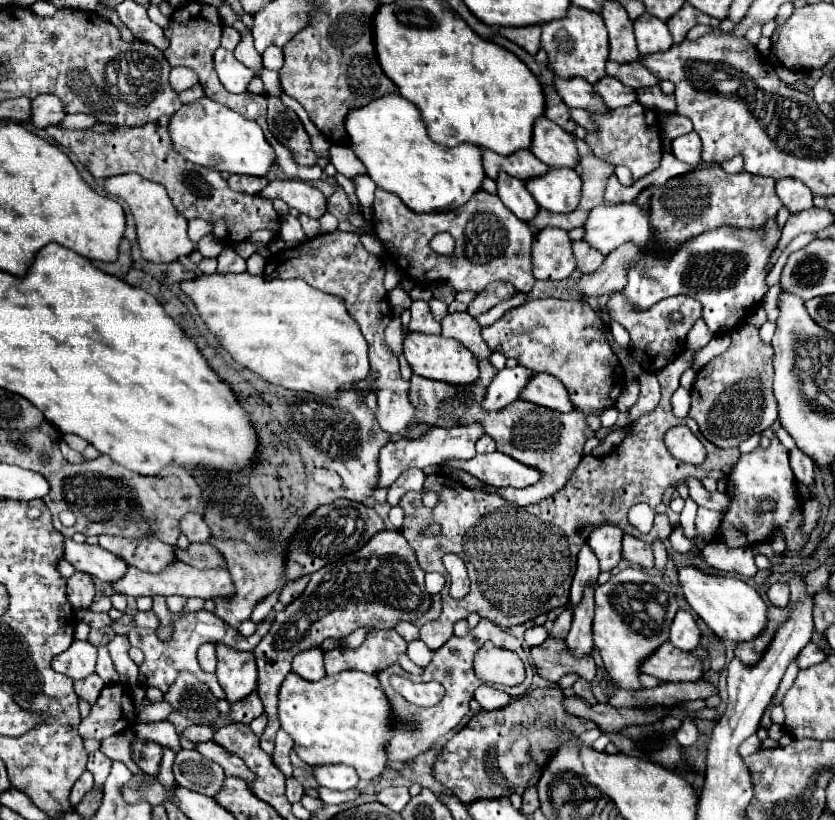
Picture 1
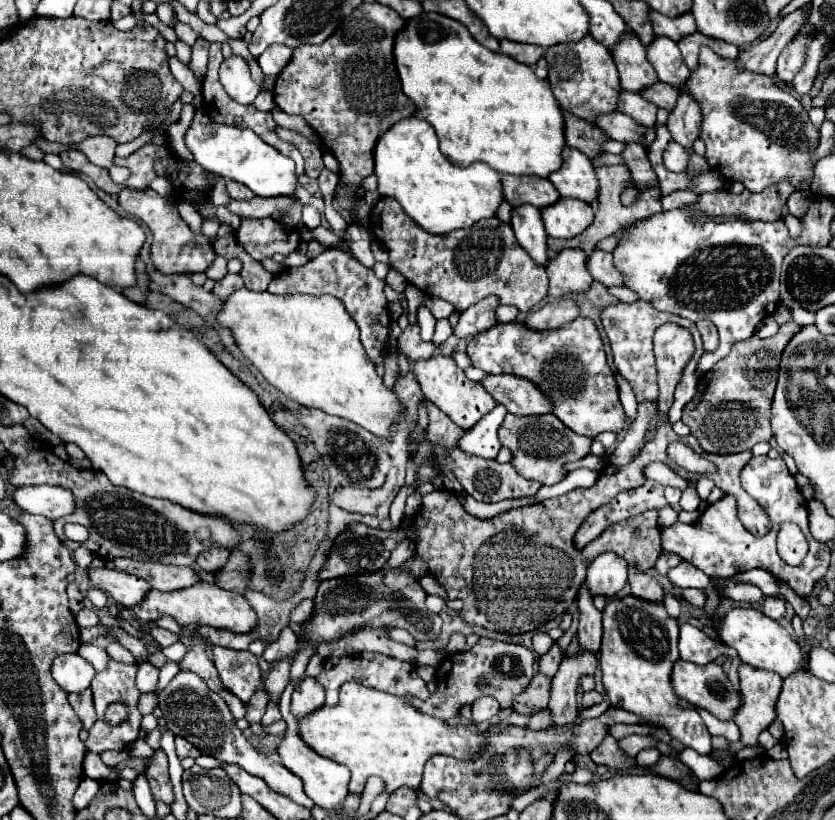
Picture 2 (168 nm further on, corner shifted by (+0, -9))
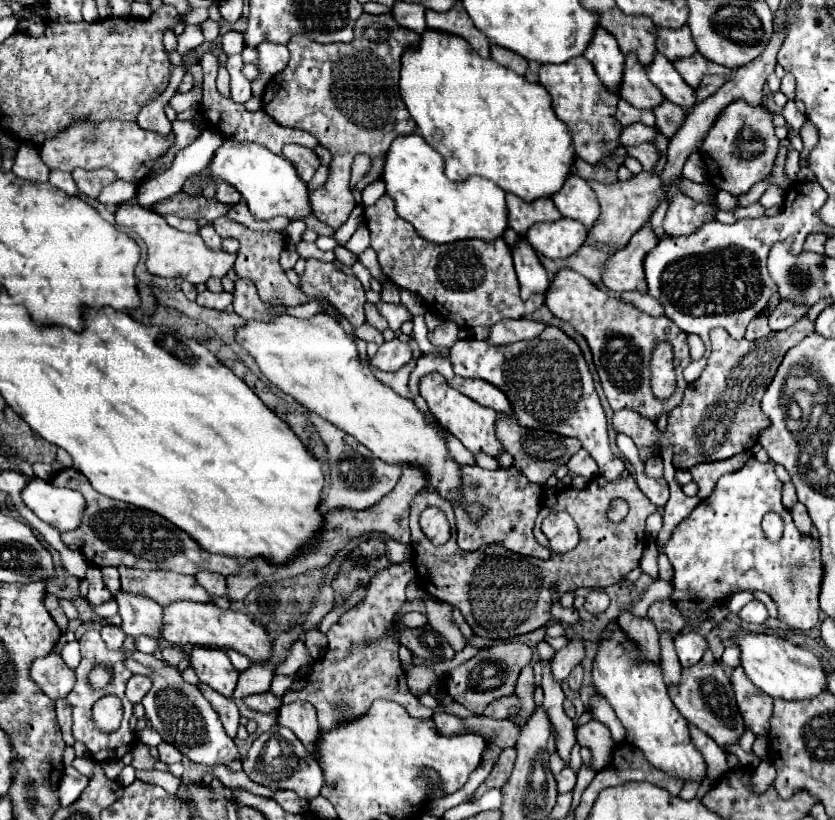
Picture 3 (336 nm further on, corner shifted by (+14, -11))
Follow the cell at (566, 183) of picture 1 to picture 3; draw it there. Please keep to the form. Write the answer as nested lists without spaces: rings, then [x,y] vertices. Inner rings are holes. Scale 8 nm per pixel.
[[[560,218],[556,224],[536,224],[536,228],[528,232],[526,240],[538,254],[558,260],[576,254],[586,236],[588,230],[584,224]]]

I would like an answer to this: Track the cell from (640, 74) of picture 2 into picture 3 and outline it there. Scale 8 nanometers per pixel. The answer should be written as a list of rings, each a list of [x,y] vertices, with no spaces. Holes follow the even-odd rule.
[[[632,54],[626,56],[620,98],[628,100],[632,106],[642,108],[642,110],[654,110],[656,106],[660,106],[666,100],[664,94],[654,84],[650,84],[644,66]]]

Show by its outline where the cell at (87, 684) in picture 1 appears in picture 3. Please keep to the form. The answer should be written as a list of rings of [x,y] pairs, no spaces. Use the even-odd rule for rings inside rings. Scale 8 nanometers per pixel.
[[[66,698],[56,700],[56,712],[58,712],[58,724],[60,724],[60,730],[62,730],[64,742],[66,742],[66,746],[72,746],[74,744],[74,736],[72,736],[72,708],[70,708]]]

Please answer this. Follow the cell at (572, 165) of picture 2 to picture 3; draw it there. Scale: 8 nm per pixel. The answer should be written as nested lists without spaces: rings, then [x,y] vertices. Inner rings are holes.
[[[578,174],[568,178],[568,184],[554,196],[554,204],[562,216],[582,222],[586,228],[592,228],[600,216],[600,204],[592,188]]]

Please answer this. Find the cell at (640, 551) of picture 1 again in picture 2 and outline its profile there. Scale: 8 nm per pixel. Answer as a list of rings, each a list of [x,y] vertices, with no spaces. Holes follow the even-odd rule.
[[[628,566],[628,582],[632,586],[632,594],[640,598],[650,598],[650,600],[662,600],[662,586],[656,582],[656,578],[648,572],[638,570],[638,566]]]

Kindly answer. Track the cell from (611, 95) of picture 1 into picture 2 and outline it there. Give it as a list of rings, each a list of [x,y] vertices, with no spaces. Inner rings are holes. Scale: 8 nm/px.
[[[622,90],[618,96],[618,112],[630,116],[634,122],[646,128],[652,128],[656,124],[656,110],[658,110],[656,104],[642,100],[642,96],[636,92]]]

